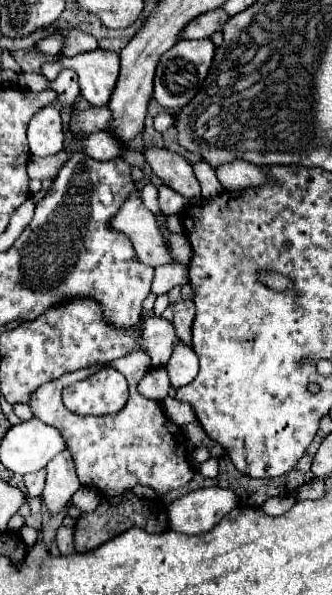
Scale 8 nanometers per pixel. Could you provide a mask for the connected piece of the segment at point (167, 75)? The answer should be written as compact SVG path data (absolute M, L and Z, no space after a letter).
M210 39L178 41L172 49L168 49L160 57L160 63L156 67L156 77L154 77L154 99L166 109L184 107L202 87L208 69L212 65L212 57L214 57L214 43Z

